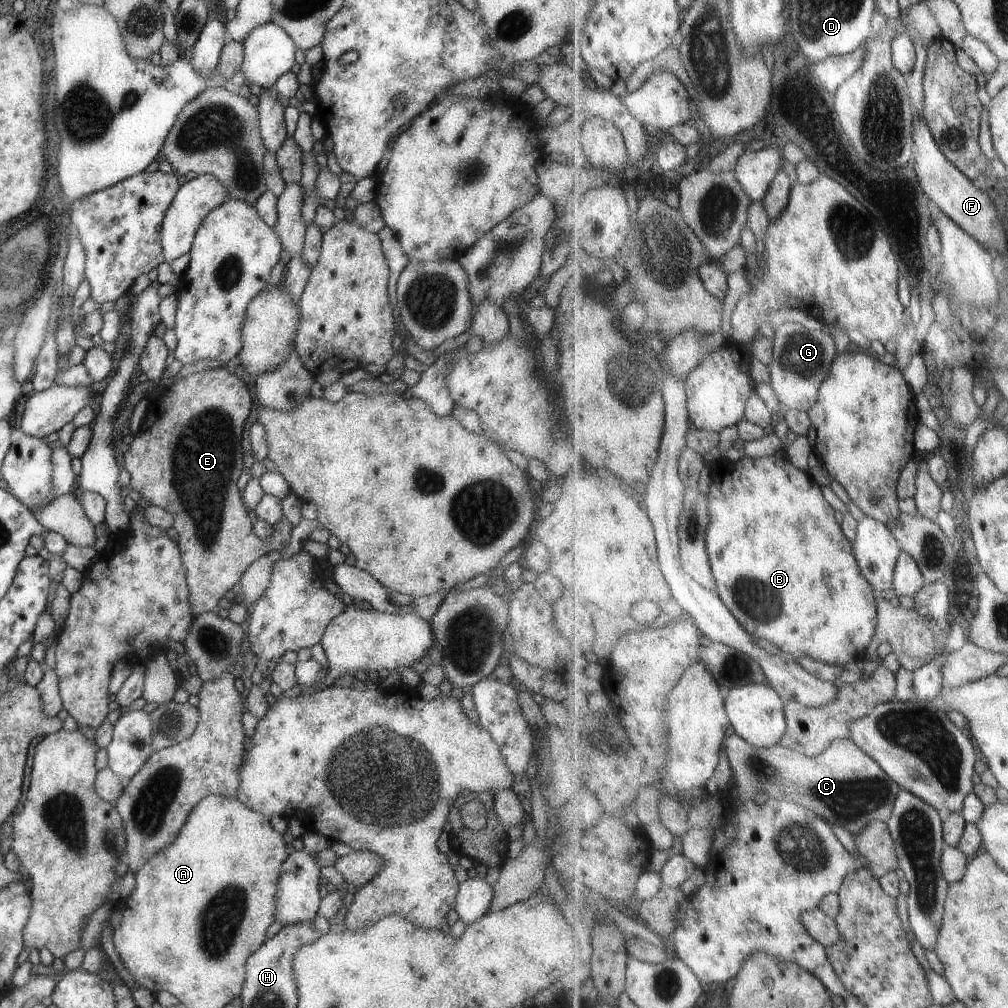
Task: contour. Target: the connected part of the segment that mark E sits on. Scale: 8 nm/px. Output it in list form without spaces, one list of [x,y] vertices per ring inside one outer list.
[[[213,365],[208,369],[201,370],[195,374],[187,374],[185,376],[175,375],[172,379],[164,381],[165,387],[161,390],[161,394],[157,398],[147,397],[147,410],[145,412],[144,420],[139,426],[139,431],[135,434],[133,442],[129,444],[129,448],[123,454],[123,462],[121,468],[125,469],[129,474],[129,487],[135,492],[139,492],[140,498],[145,498],[151,505],[161,508],[165,513],[171,516],[171,528],[177,533],[177,550],[181,560],[181,566],[185,570],[185,584],[187,586],[187,602],[189,602],[192,616],[201,614],[201,612],[216,611],[217,603],[223,595],[232,588],[234,584],[239,581],[243,570],[260,558],[262,555],[267,555],[270,551],[278,551],[282,543],[287,543],[290,537],[292,525],[289,524],[287,518],[281,518],[279,523],[276,523],[272,530],[271,536],[267,540],[258,538],[251,528],[250,519],[247,517],[248,510],[243,505],[243,498],[236,486],[236,481],[239,478],[242,469],[242,432],[243,425],[249,416],[251,407],[254,403],[252,392],[247,389],[243,380],[233,376],[232,372],[227,372],[224,367]]]

